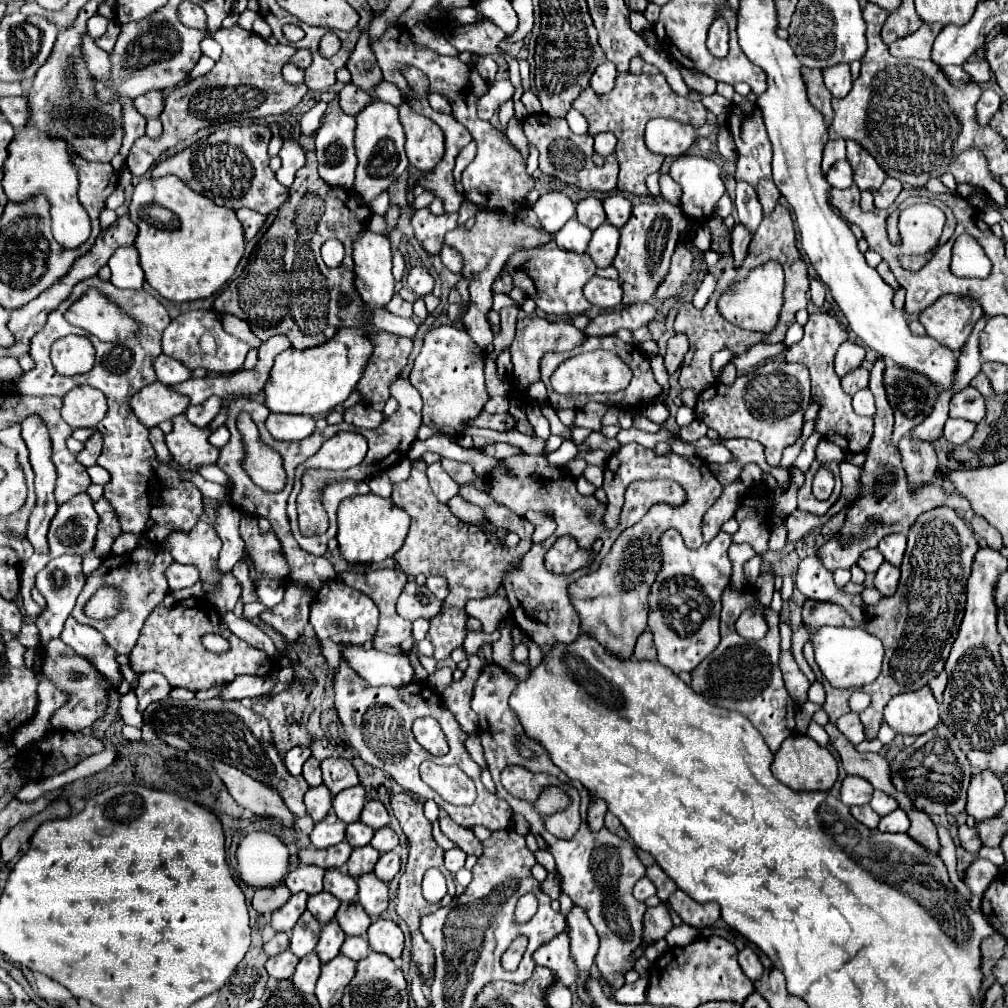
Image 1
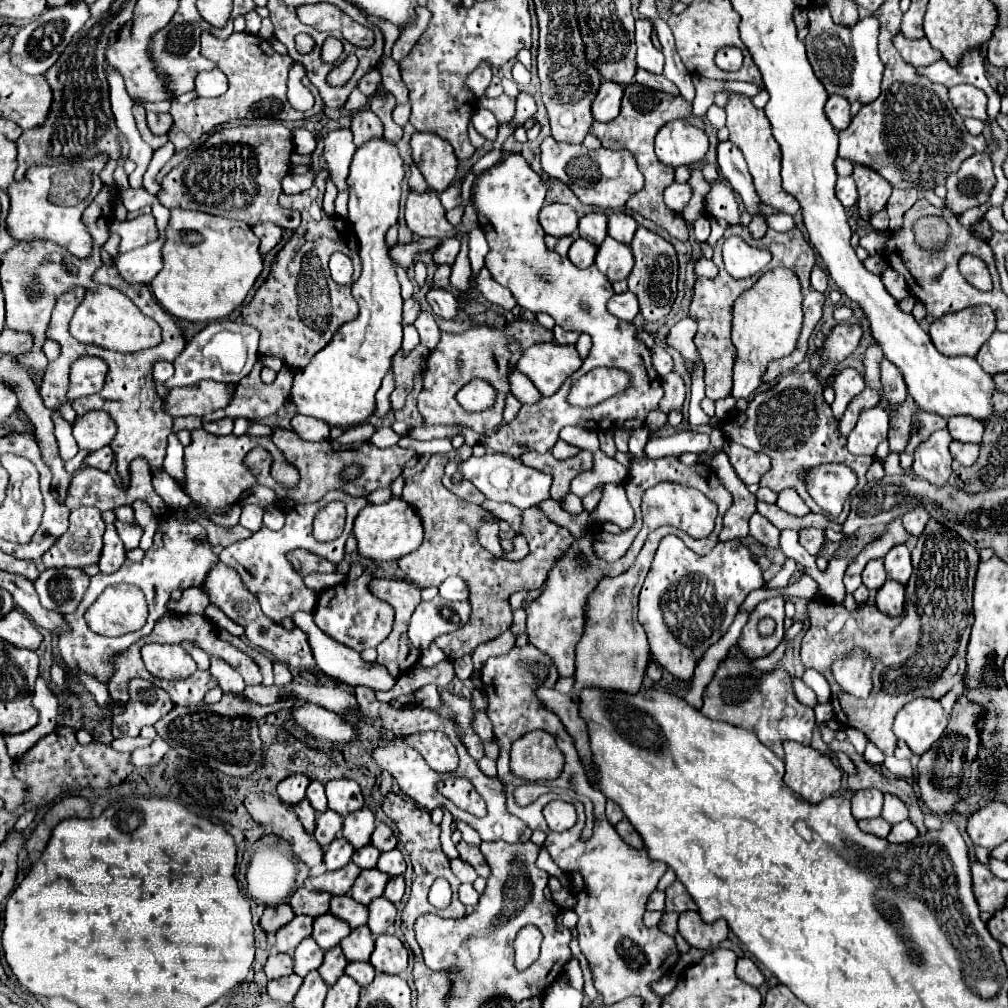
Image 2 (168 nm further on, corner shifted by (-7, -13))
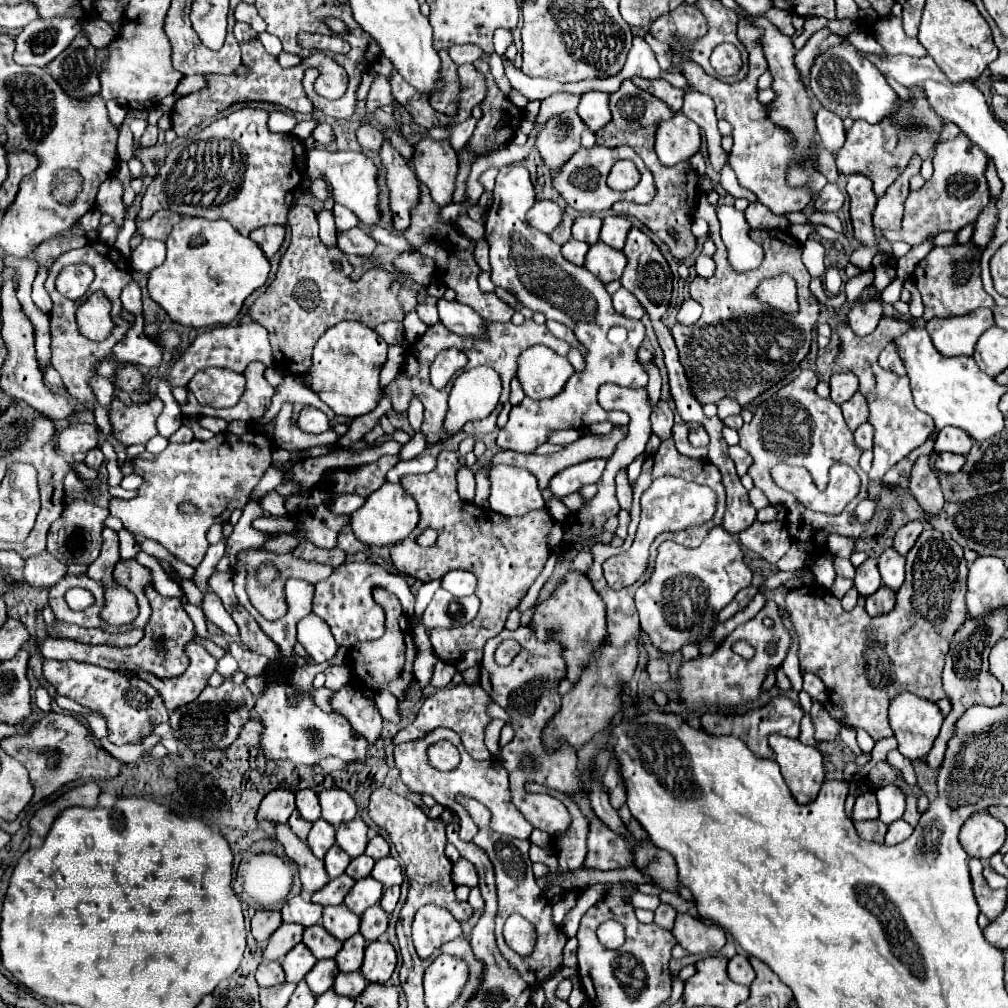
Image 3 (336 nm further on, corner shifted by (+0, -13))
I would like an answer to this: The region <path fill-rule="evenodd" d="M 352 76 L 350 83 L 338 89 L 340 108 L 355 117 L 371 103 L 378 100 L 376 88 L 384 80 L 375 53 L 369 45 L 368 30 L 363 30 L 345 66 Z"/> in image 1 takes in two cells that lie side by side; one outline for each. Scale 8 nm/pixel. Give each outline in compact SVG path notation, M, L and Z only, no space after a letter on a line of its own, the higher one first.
M363 30L345 66L352 76L351 83L368 93L372 100L378 100L376 88L384 80L375 53L369 45L368 30Z
M351 82L345 84L343 88L338 89L337 93L339 95L339 107L351 117L358 115L364 107L373 101L368 93L360 90L360 88L357 88Z

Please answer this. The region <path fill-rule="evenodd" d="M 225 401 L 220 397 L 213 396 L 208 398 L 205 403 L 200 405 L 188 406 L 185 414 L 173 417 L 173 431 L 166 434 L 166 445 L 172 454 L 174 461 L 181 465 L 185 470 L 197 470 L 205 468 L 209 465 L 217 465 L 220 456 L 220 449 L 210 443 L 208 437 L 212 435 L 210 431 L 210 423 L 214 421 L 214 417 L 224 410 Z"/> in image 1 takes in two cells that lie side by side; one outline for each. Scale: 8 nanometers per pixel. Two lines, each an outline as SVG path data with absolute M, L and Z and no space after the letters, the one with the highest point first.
M213 396L208 398L208 400L206 400L203 404L191 404L188 406L187 411L185 411L185 416L194 425L206 427L214 421L214 417L216 417L220 411L224 410L224 406L225 401L223 401L223 399Z
M183 415L173 417L173 431L166 434L166 445L174 461L185 470L217 465L220 449L210 443L210 427L194 425Z

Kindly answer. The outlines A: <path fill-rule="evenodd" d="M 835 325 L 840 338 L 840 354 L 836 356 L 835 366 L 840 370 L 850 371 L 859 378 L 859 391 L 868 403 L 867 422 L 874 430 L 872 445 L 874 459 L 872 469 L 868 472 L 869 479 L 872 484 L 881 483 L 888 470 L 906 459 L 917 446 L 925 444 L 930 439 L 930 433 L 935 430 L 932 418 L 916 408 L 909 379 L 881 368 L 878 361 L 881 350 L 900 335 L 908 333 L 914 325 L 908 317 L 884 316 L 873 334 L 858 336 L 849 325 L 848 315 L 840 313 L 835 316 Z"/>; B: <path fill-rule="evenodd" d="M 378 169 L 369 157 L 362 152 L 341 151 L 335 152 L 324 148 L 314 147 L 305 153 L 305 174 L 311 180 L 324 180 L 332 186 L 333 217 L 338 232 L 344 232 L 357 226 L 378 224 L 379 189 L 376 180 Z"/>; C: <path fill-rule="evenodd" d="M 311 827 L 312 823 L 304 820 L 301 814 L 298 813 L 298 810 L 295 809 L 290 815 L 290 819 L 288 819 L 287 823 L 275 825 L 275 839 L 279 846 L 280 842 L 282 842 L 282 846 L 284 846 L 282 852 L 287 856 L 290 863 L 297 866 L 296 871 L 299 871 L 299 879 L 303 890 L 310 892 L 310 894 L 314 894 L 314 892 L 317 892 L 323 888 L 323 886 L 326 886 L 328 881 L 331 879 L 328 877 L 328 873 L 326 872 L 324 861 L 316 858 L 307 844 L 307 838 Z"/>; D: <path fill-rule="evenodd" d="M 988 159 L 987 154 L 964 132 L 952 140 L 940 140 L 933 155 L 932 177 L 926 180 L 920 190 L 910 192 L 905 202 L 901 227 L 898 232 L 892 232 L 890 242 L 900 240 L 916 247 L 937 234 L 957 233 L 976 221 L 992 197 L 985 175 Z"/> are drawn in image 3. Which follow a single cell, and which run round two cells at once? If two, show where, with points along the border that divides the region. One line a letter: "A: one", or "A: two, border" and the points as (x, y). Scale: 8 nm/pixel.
A: one
B: two, border (335, 203), (344, 205), (351, 210), (362, 224)
C: two, border (287, 822), (287, 825), (300, 838), (306, 841)
D: one

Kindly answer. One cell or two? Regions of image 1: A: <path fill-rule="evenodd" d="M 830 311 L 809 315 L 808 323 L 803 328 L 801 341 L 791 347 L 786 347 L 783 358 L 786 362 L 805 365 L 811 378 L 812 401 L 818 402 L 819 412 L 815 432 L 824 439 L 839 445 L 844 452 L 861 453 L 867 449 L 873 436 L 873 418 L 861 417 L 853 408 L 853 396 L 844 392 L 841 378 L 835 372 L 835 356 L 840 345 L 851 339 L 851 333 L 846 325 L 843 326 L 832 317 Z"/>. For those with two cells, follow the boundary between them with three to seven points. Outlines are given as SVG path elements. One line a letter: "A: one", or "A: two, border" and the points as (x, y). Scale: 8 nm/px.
A: one

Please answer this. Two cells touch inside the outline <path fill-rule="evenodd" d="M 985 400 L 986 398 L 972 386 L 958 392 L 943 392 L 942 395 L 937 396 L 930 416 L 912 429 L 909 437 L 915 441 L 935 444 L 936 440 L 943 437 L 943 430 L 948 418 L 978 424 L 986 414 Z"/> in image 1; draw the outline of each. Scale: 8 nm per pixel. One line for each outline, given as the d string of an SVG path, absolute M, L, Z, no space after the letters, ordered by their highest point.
M972 386L958 392L954 391L949 404L949 418L978 424L986 414L985 400L986 398Z
M954 391L943 392L942 395L937 396L937 401L930 416L924 419L923 423L917 425L909 433L911 439L935 444L936 440L940 440L940 438L943 437L946 420L949 418L949 404L952 395L954 395Z

